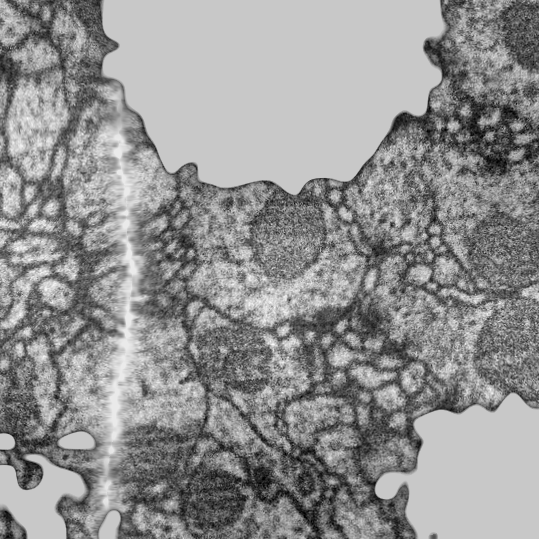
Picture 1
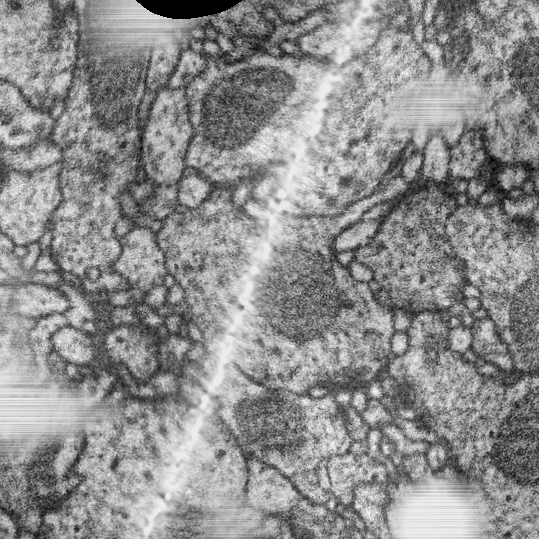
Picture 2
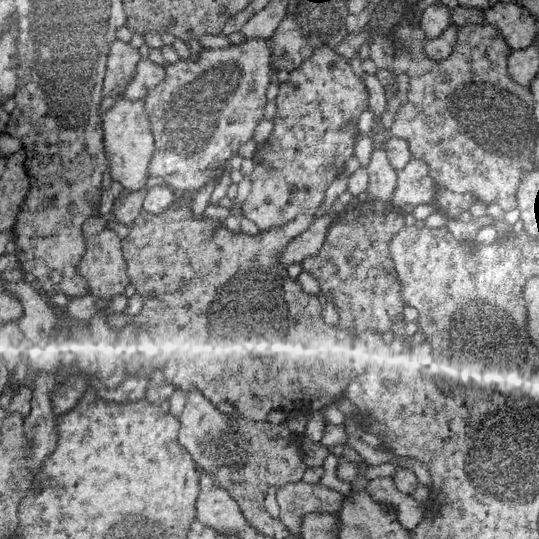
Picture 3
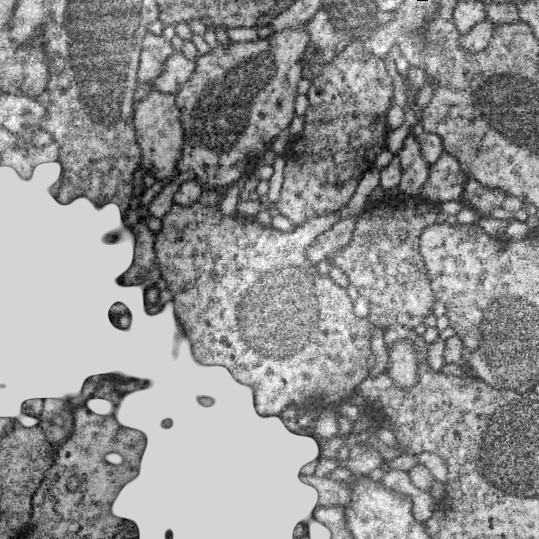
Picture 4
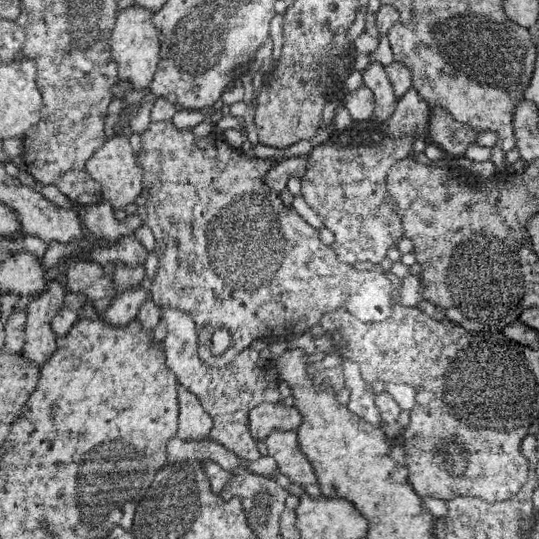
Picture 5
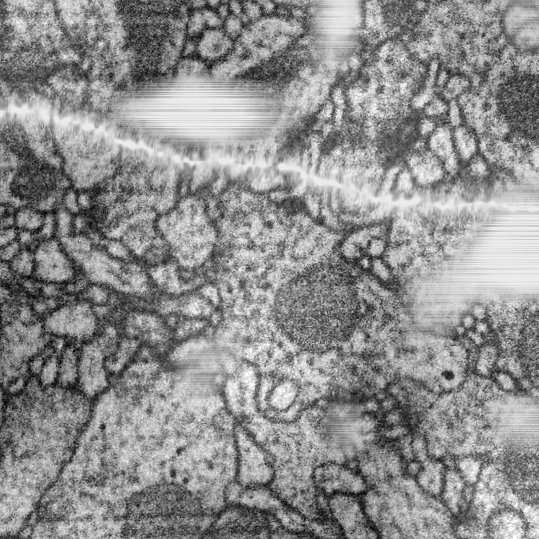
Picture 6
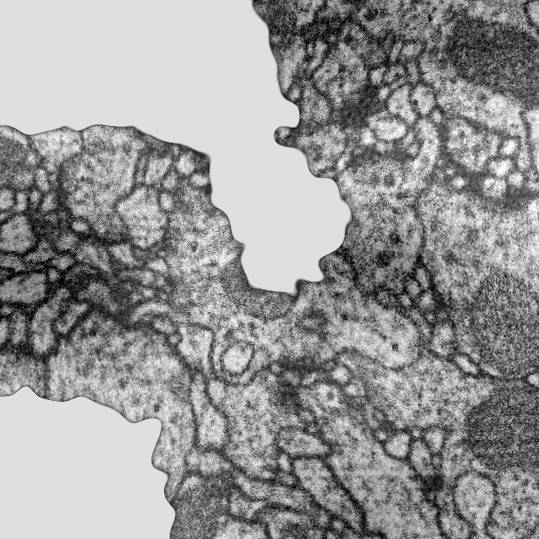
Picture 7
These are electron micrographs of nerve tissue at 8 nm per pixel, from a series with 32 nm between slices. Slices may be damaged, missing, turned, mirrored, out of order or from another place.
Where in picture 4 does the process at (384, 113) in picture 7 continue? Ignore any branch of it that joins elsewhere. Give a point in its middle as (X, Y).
(390, 177)

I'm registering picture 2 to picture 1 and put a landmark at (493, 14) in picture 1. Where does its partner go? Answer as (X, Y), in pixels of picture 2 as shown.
(511, 57)

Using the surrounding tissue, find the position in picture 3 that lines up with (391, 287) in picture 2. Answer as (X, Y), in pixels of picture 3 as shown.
(337, 303)

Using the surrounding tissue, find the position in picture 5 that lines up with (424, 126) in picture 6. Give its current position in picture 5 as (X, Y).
(357, 59)

